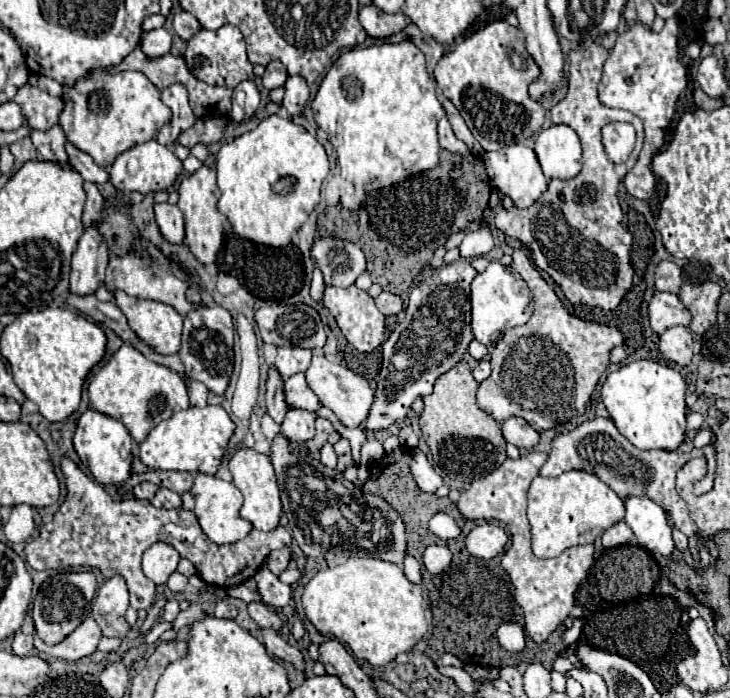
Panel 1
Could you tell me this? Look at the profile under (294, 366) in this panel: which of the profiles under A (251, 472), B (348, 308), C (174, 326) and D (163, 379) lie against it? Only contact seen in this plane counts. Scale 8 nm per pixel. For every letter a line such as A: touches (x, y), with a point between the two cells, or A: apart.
A: apart
B: apart
C: apart
D: apart

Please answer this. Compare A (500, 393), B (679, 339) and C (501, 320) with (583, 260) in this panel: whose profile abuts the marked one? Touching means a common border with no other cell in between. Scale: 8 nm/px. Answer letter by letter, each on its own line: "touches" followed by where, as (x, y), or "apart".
A: touches (530, 258)
B: apart
C: apart

